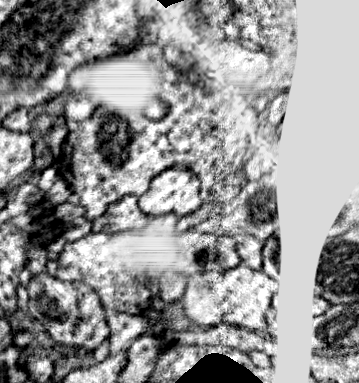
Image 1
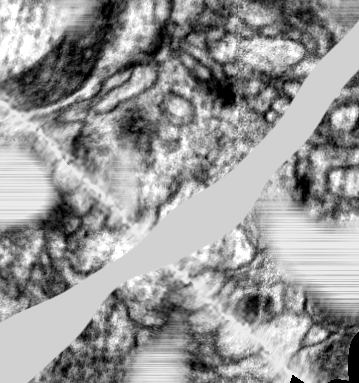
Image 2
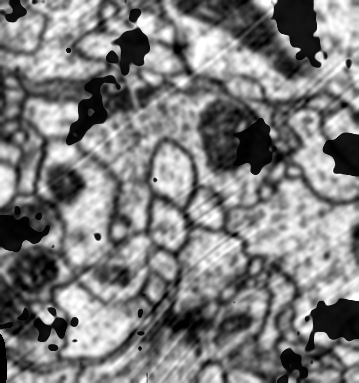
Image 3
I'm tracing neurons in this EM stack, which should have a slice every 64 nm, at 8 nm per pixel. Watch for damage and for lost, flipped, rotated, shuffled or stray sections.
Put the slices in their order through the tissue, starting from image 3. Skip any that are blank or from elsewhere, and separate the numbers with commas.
3, 1, 2

